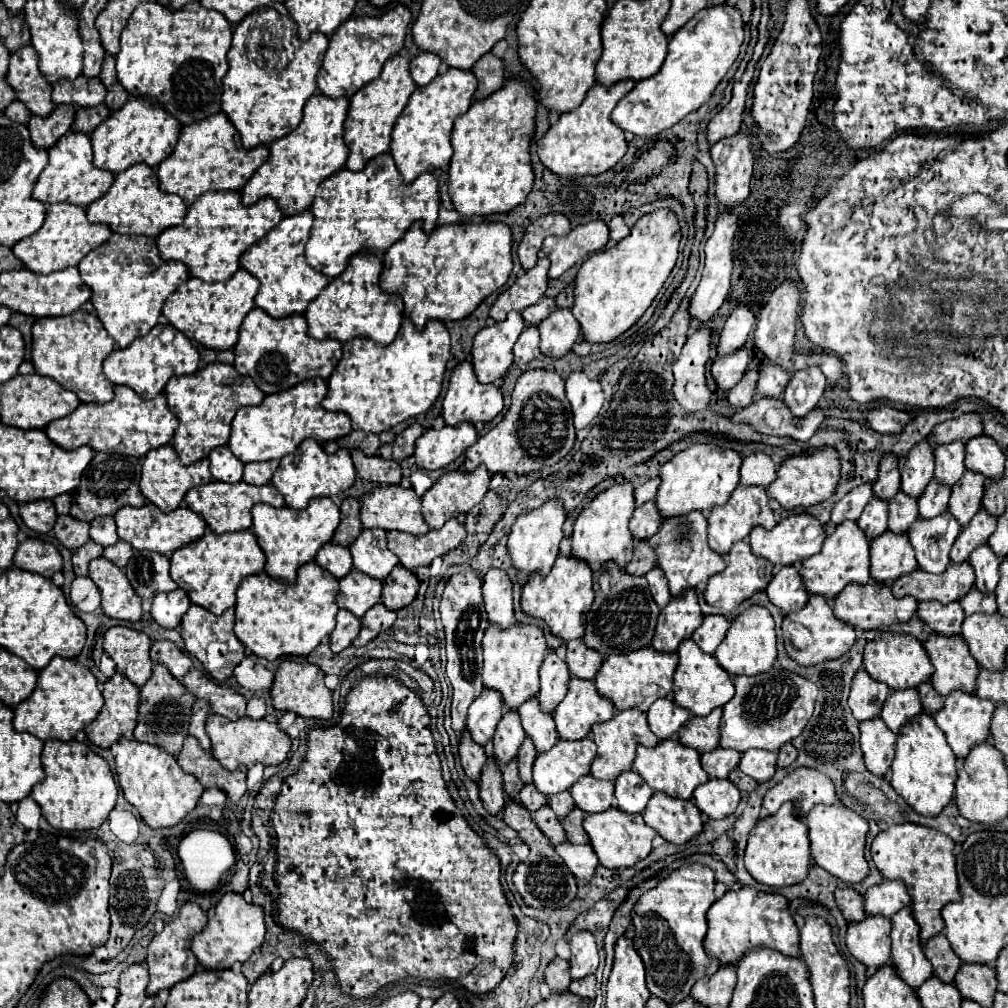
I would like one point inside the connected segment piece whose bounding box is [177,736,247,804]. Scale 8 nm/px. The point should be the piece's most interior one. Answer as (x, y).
(193, 759)

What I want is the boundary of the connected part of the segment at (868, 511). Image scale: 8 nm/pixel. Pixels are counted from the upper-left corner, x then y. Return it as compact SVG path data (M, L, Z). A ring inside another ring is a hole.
M877 496L871 498L857 524L865 530L867 538L883 534L887 530L887 500L879 500Z

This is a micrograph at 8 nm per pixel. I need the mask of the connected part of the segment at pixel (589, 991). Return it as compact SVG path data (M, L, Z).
M591 974L591 976L585 976L583 980L573 980L569 990L583 998L595 998L595 984L597 984L595 974Z

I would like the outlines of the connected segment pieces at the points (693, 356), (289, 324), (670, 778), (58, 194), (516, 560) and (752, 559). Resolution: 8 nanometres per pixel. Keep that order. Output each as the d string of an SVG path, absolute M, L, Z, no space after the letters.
M703 324L685 342L679 360L673 364L673 394L687 412L699 412L709 406L711 390L707 386L707 362L711 354L711 326Z
M253 308L245 316L235 344L235 368L241 376L251 376L265 394L275 394L303 382L307 378L329 378L341 360L339 340L315 340L307 334L307 320L303 314L273 320L261 308Z
M663 740L655 748L643 748L643 744L639 744L633 768L653 790L661 790L667 792L669 796L683 798L683 800L691 798L693 790L709 778L699 764L699 752L679 744L677 740Z
M67 132L67 136L63 136L63 140L55 144L55 148L49 148L49 162L35 184L33 196L47 204L69 202L69 204L89 206L91 202L101 198L111 184L113 184L113 174L93 166L91 138L83 136L83 132Z
M545 500L535 510L525 510L511 528L509 534L509 554L513 558L513 566L523 572L523 576L539 570L547 574L559 556L559 542L563 538L563 522L565 522L565 508L561 500Z
M739 540L729 554L725 554L725 570L711 576L705 590L705 600L713 606L723 608L725 612L735 610L743 600L747 600L757 590L765 590L767 584L773 578L773 566L769 560L763 560L761 556L755 556L747 544L747 540Z

